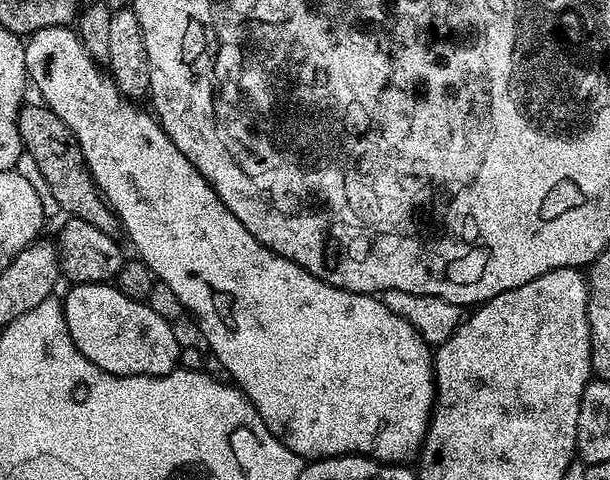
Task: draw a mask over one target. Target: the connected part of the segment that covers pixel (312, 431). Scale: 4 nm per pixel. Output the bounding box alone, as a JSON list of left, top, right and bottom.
[24,28,413,463]

